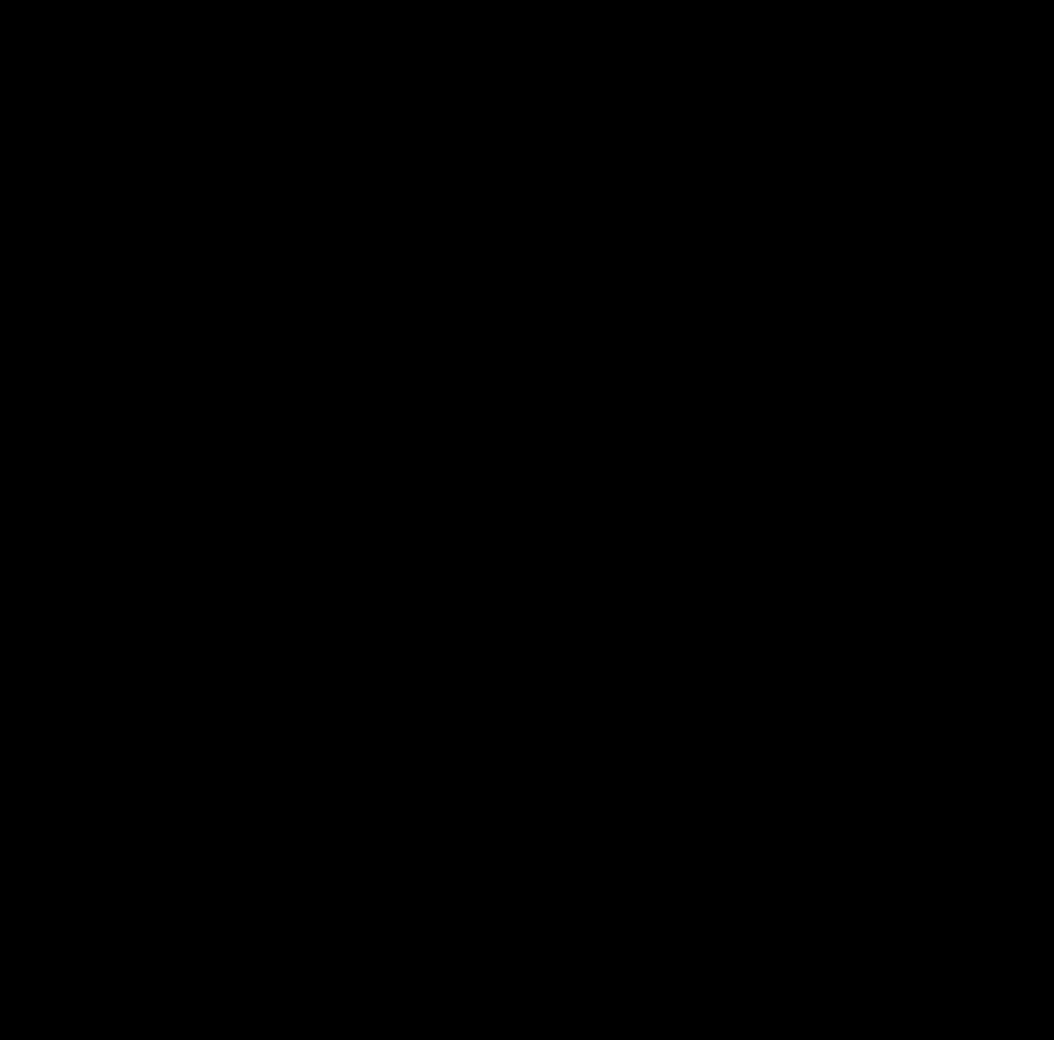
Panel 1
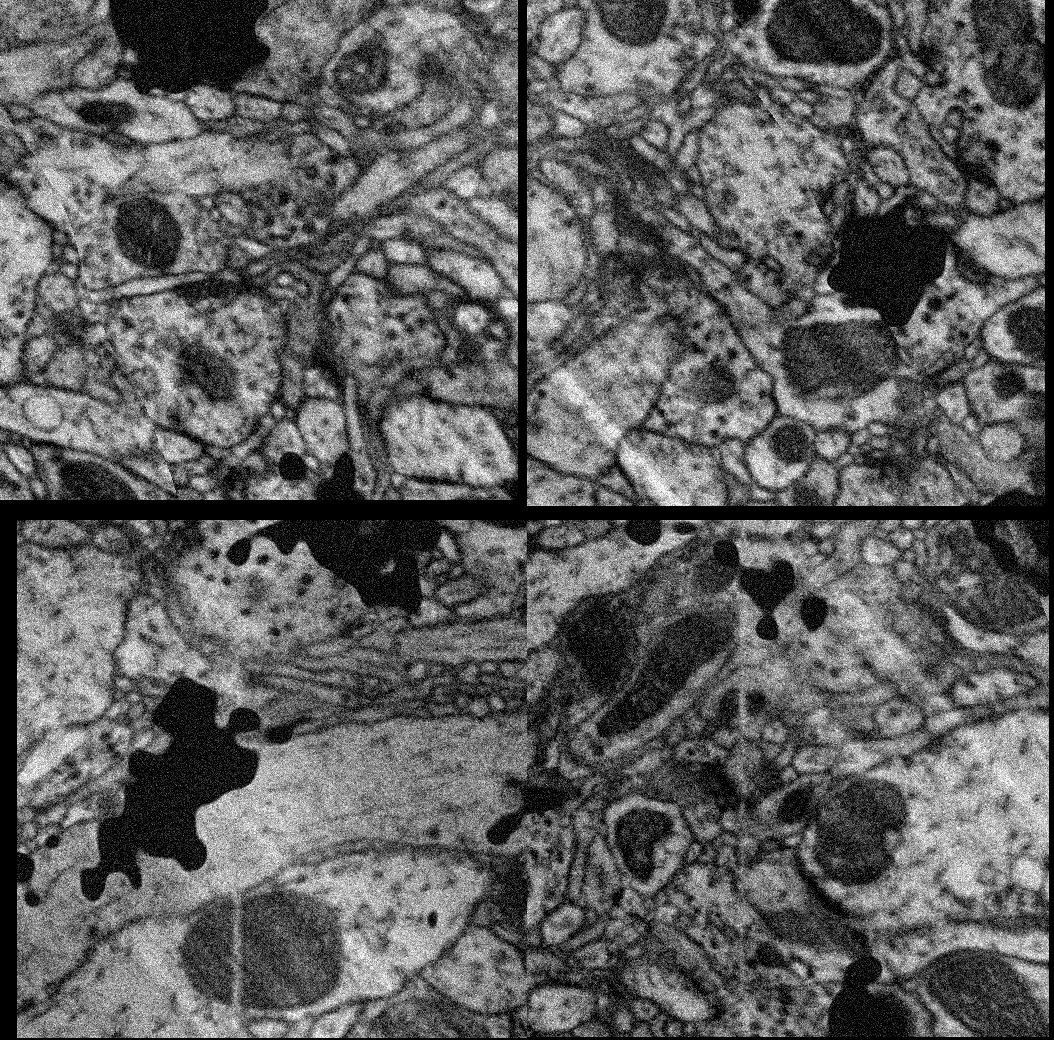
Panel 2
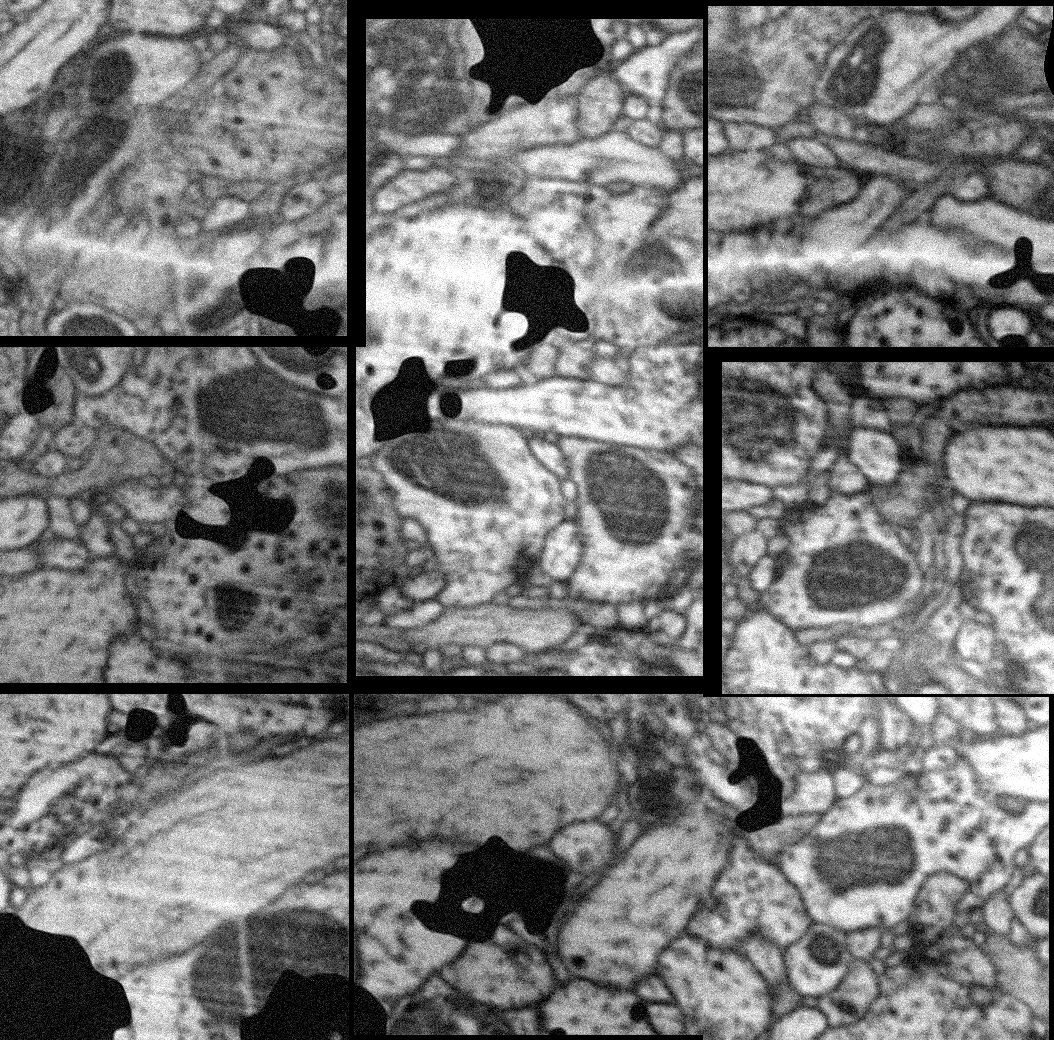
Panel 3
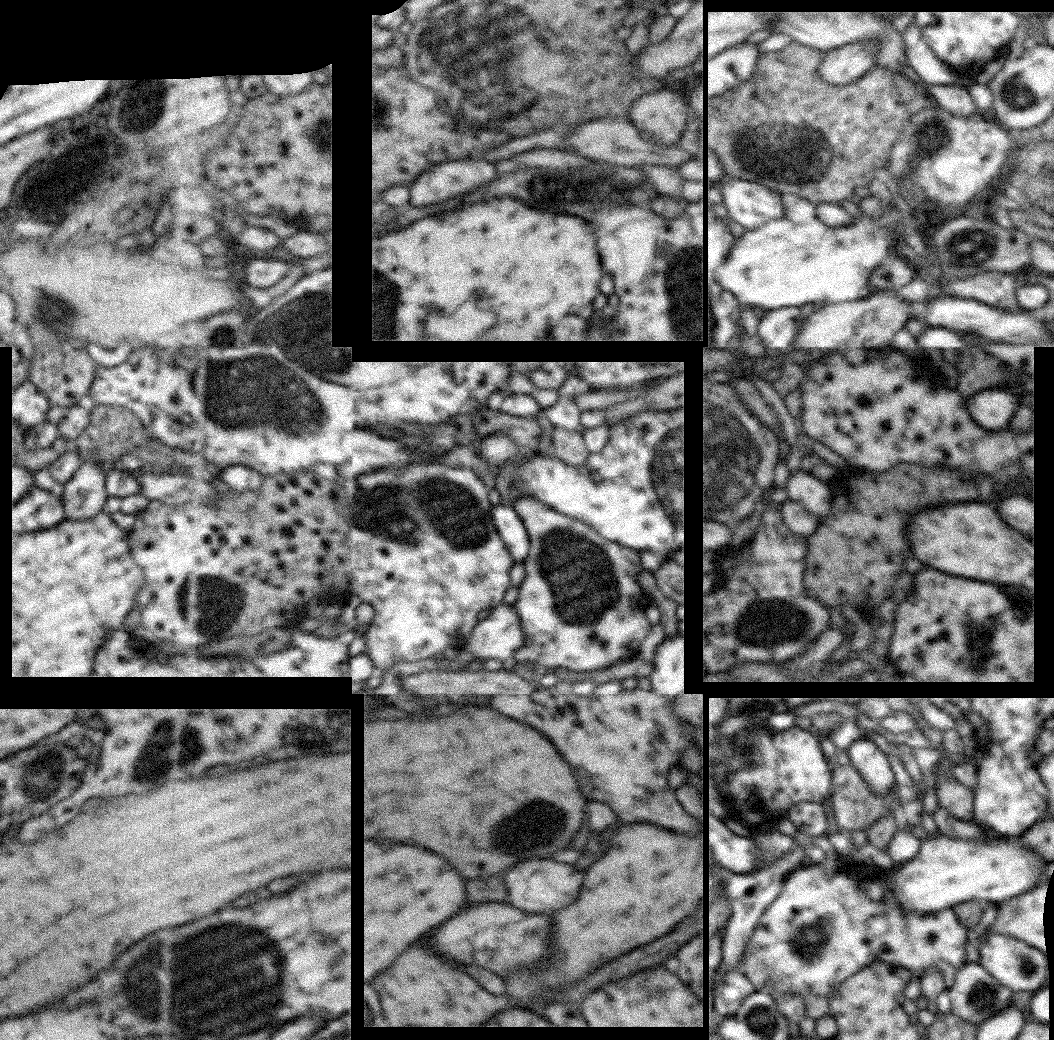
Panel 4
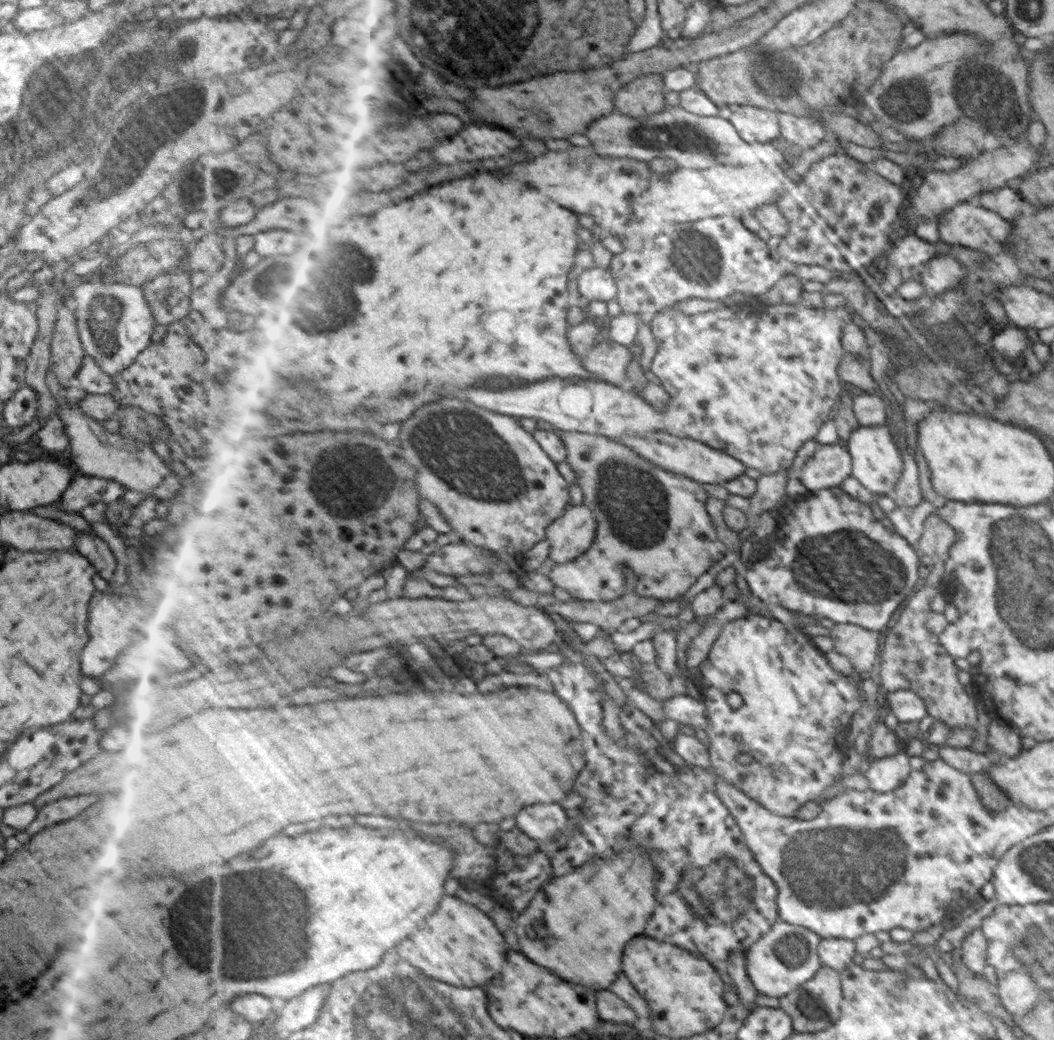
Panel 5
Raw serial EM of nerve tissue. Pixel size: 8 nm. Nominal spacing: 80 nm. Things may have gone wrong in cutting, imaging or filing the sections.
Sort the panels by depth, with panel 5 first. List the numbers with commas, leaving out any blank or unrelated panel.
5, 2, 3, 4

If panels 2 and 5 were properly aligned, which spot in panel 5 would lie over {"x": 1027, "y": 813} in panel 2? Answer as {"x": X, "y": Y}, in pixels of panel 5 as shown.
{"x": 501, "y": 267}

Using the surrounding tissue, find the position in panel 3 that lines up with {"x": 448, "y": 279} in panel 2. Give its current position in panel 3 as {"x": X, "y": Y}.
{"x": 974, "y": 286}

